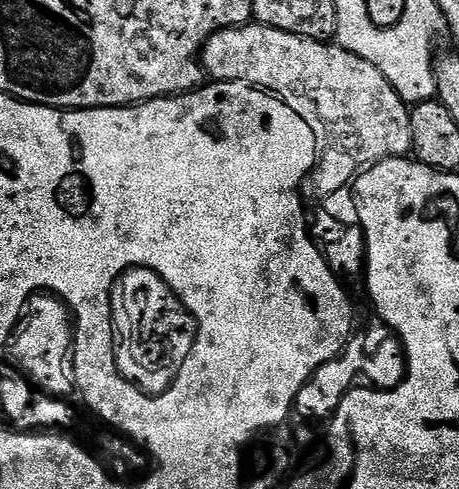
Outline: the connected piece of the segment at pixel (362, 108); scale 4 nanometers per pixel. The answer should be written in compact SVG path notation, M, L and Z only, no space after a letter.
M250 22L242 24L240 28L218 30L215 34L211 34L211 38L206 42L204 48L201 49L199 63L204 68L206 77L212 78L214 81L231 84L249 84L252 88L260 88L262 92L270 93L276 99L287 102L298 114L313 115L321 123L322 129L332 136L334 145L340 150L347 150L349 154L354 156L355 165L357 166L372 166L394 158L405 158L412 153L413 139L411 138L411 118L409 117L410 105L399 98L399 94L391 86L391 82L387 82L387 78L383 78L383 74L379 74L379 70L375 70L375 66L371 66L371 62L363 62L363 58L343 50L335 42L312 40L299 34L287 34L283 30L275 30L266 24Z

